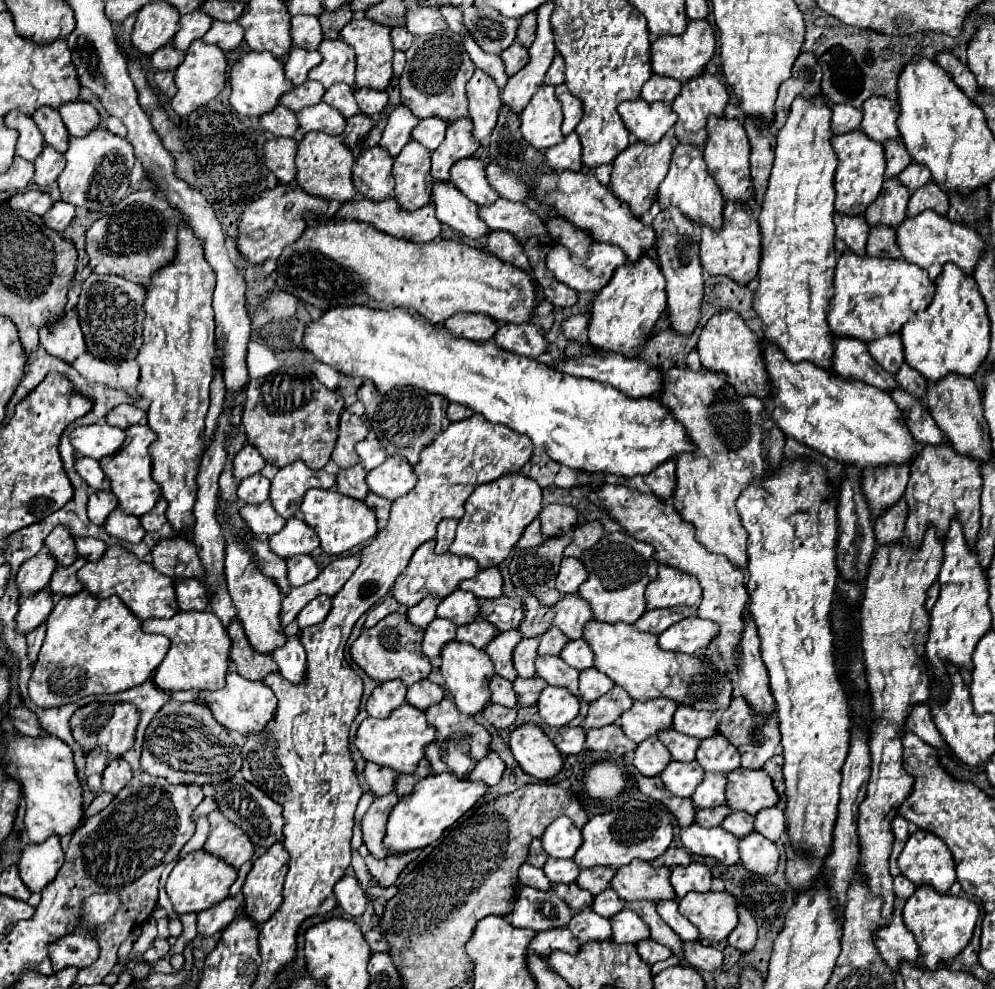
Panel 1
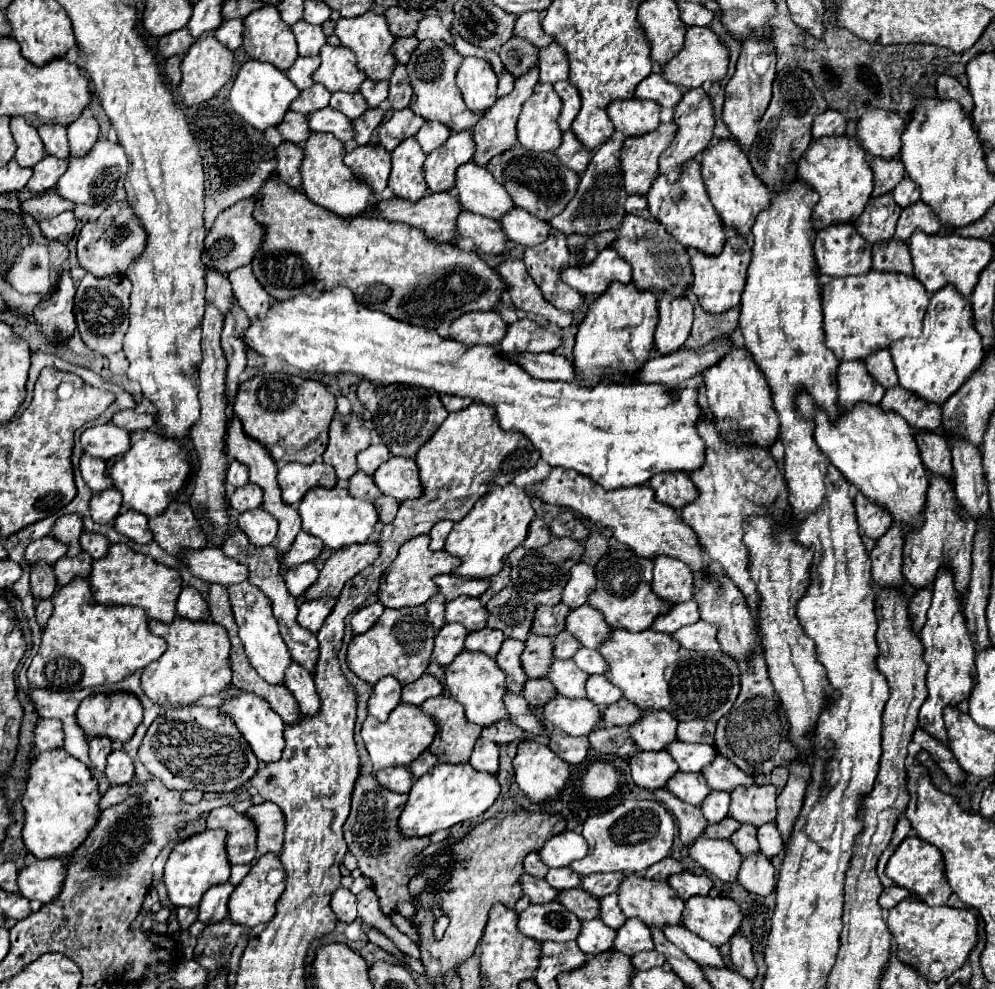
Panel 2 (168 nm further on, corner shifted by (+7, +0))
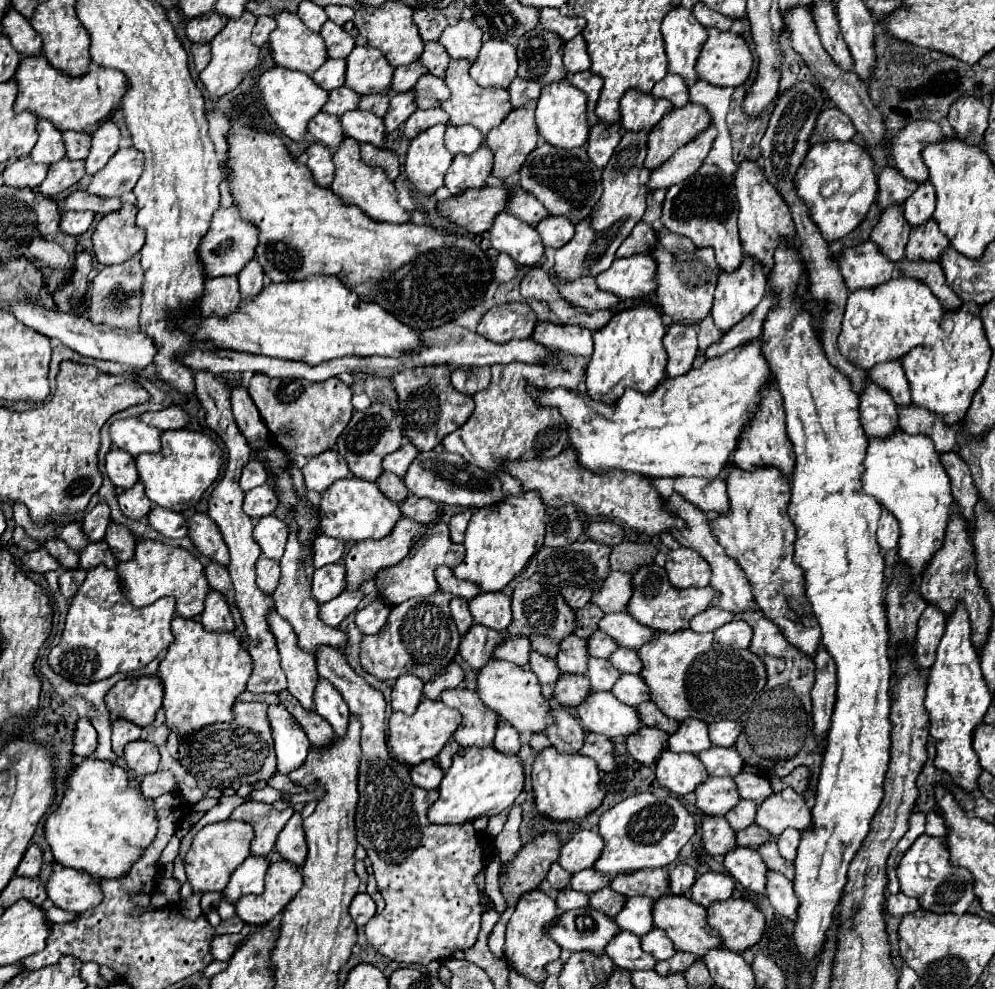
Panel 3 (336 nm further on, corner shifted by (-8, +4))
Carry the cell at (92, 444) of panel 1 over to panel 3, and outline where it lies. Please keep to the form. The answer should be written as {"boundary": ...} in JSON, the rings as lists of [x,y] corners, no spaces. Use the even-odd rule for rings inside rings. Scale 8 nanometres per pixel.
{"boundary":[[[119,419],[111,425],[113,445],[131,453],[133,457],[141,453],[161,451],[161,431],[143,423],[141,419]]]}

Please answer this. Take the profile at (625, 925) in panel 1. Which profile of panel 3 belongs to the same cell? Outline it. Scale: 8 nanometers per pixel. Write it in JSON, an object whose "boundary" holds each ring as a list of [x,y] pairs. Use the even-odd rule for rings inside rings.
{"boundary":[[[659,929],[643,935],[641,945],[643,945],[643,951],[651,953],[657,961],[665,961],[675,955],[675,947],[673,947],[671,939],[667,937],[665,931],[659,931]]]}

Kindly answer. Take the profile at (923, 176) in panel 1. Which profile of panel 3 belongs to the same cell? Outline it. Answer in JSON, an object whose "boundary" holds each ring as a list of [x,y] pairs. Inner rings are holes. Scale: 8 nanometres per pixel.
{"boundary":[[[921,183],[919,189],[903,205],[903,215],[911,229],[917,229],[923,223],[927,223],[933,211],[935,211],[935,189],[931,183]]]}

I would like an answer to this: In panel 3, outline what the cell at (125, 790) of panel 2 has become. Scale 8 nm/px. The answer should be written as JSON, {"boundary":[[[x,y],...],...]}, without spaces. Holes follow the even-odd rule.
{"boundary":[[[157,771],[157,773],[151,773],[151,775],[145,775],[143,781],[141,781],[141,791],[145,797],[149,799],[157,799],[165,793],[171,793],[177,789],[177,779],[171,771]]]}

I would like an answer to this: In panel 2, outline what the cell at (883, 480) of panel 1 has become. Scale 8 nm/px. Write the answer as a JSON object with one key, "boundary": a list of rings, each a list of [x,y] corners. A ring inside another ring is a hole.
{"boundary":[[[860,491],[854,497],[854,507],[856,507],[858,525],[860,525],[862,533],[868,535],[870,539],[878,539],[892,523],[892,515],[878,503],[864,497]]]}

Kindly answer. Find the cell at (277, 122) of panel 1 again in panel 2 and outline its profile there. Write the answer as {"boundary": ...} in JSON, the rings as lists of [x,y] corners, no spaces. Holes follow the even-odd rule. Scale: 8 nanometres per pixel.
{"boundary":[[[288,111],[284,115],[284,121],[280,125],[276,125],[276,129],[284,137],[284,141],[292,141],[296,145],[304,143],[304,139],[308,139],[308,135],[310,135],[310,127],[306,123],[306,115],[296,113],[296,111]]]}

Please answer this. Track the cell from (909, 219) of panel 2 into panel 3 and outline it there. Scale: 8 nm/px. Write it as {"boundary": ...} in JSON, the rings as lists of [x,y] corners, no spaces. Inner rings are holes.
{"boundary":[[[931,219],[923,227],[911,231],[909,243],[905,247],[905,257],[909,261],[941,261],[941,255],[945,253],[947,247],[949,247],[947,237]]]}

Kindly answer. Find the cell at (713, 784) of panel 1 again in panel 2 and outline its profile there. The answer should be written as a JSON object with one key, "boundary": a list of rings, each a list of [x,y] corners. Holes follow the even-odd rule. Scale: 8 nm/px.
{"boundary":[[[710,791],[702,801],[700,809],[708,823],[718,823],[728,815],[728,803],[730,803],[728,791]]]}

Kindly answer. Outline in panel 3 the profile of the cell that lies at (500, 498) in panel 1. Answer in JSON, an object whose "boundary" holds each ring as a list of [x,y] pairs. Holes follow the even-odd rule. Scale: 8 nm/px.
{"boundary":[[[527,491],[521,497],[509,495],[503,503],[499,503],[499,507],[489,507],[485,511],[471,513],[471,509],[463,509],[455,513],[449,521],[451,541],[463,543],[467,549],[467,555],[463,563],[453,569],[453,575],[457,579],[475,583],[483,593],[487,589],[501,591],[509,581],[513,581],[525,569],[529,559],[543,547],[545,517],[547,517],[545,505],[539,499],[537,491],[535,493]]]}

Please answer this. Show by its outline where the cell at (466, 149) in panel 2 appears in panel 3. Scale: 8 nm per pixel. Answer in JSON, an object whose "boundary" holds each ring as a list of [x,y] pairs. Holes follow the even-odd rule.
{"boundary":[[[487,145],[471,155],[457,155],[445,175],[445,187],[449,193],[461,195],[465,189],[479,189],[487,185],[487,177],[493,169],[493,155]]]}

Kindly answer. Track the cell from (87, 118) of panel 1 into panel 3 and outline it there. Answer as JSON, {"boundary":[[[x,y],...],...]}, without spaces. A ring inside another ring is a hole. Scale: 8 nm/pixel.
{"boundary":[[[105,121],[95,133],[93,133],[93,147],[89,157],[85,159],[87,175],[95,175],[101,171],[107,161],[117,153],[119,149],[119,129],[113,121]]]}

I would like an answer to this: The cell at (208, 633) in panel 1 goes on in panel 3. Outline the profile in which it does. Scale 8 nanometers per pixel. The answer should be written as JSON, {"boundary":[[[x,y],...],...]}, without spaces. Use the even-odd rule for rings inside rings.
{"boundary":[[[211,591],[207,595],[201,623],[175,617],[171,627],[175,641],[171,643],[165,659],[161,661],[157,675],[161,677],[165,689],[165,725],[169,727],[169,731],[175,729],[177,737],[183,739],[201,731],[207,725],[235,719],[233,705],[237,697],[245,691],[245,685],[251,677],[251,657],[241,647],[239,639],[231,633],[235,629],[235,623],[231,617],[231,609],[223,595],[219,595],[219,591]],[[209,631],[225,635],[215,635]]]}

